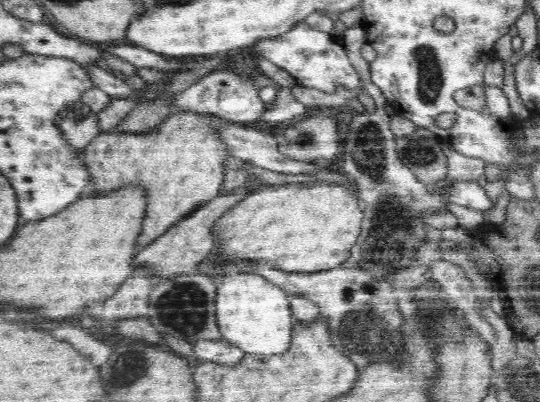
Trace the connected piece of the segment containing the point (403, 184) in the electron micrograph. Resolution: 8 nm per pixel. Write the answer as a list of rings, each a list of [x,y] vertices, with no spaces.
[[[361,26],[347,28],[340,39],[345,46],[351,65],[357,70],[364,89],[374,99],[375,110],[372,113],[358,113],[351,119],[347,138],[343,145],[343,172],[354,183],[355,194],[361,201],[362,219],[361,233],[356,244],[350,249],[349,257],[357,263],[361,270],[385,281],[388,274],[397,269],[410,269],[418,265],[415,250],[426,240],[430,225],[425,225],[420,218],[421,212],[446,211],[447,201],[442,191],[453,182],[483,182],[485,160],[467,157],[451,148],[440,144],[441,150],[447,153],[449,173],[445,179],[433,184],[416,182],[414,173],[401,163],[396,152],[396,137],[390,128],[390,117],[385,110],[387,103],[379,87],[370,79],[369,62],[361,56],[361,47],[367,42],[367,28]]]

